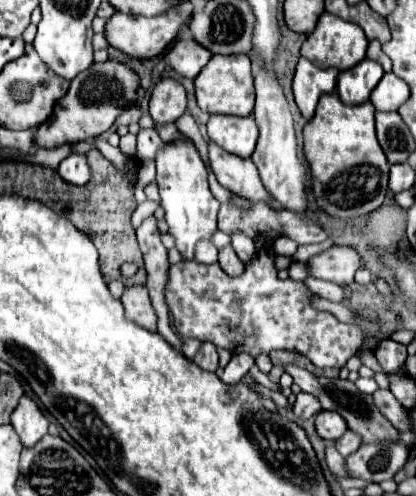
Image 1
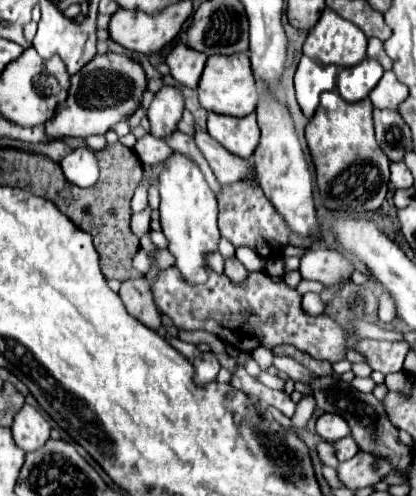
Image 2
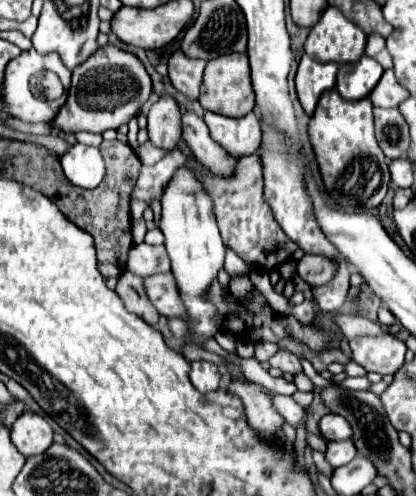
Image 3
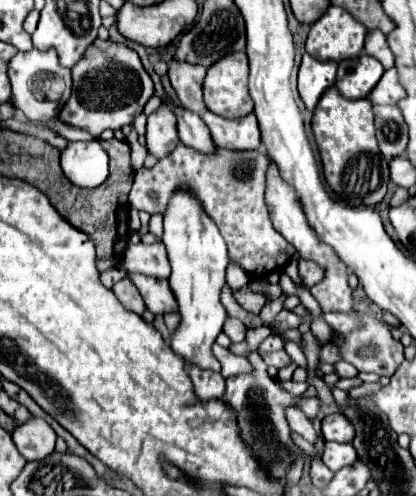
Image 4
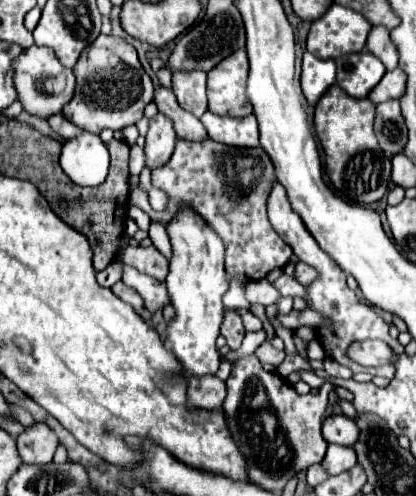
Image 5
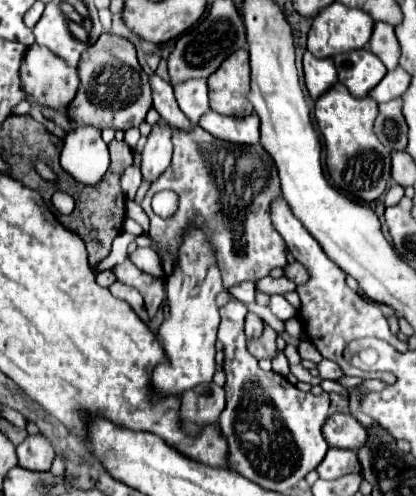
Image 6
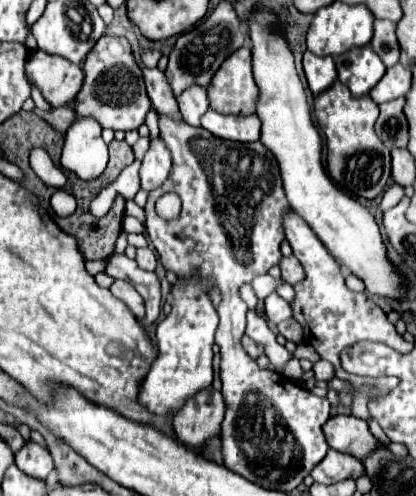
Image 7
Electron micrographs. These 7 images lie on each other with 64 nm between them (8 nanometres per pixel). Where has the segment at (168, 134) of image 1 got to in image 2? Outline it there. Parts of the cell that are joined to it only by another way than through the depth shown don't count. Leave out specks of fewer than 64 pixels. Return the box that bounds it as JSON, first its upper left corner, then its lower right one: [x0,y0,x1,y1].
[165,131,222,194]

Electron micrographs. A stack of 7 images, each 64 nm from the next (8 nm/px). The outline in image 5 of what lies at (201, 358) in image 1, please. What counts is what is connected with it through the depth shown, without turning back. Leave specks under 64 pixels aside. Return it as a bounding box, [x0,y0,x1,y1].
[188,376,226,410]

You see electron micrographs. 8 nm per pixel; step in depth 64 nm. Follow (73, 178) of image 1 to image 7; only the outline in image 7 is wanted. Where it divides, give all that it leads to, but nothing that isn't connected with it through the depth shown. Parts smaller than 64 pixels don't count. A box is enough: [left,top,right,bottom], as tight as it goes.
[60,118,108,180]

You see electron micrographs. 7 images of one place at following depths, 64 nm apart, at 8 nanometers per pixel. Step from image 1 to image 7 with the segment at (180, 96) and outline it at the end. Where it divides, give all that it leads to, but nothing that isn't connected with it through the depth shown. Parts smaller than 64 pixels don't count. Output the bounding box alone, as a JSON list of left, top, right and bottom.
[140,136,172,192]

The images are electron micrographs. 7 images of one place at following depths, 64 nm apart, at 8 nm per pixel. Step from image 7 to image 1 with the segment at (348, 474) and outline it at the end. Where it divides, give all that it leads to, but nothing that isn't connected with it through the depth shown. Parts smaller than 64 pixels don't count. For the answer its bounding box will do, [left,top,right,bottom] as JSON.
[336,430,362,456]

